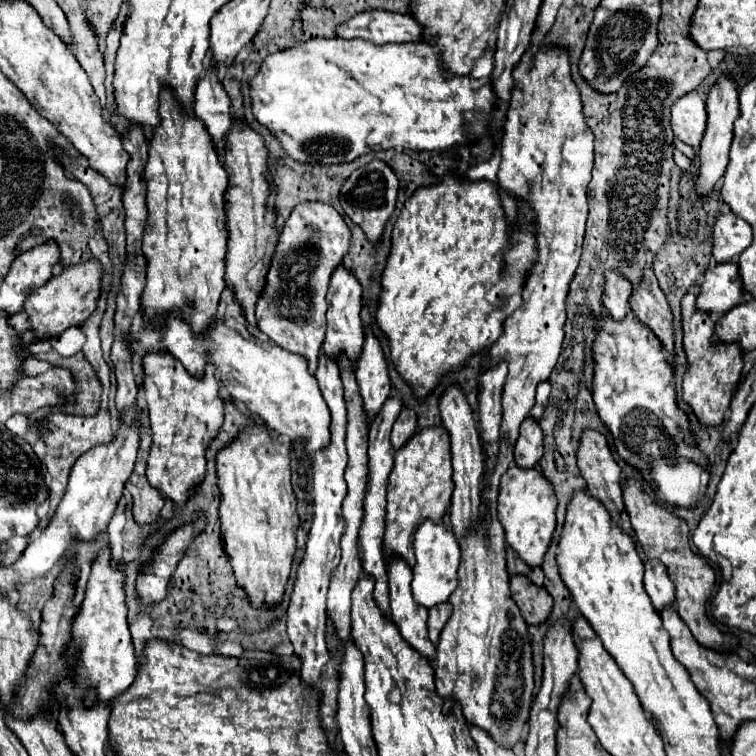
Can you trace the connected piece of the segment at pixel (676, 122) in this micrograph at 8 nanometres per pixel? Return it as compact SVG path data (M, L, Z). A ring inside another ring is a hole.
M696 91L680 97L672 105L670 125L680 141L698 149L706 125L706 105Z

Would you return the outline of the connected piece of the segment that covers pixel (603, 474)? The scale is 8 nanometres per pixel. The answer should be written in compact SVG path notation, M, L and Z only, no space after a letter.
M584 429L582 437L580 437L580 445L578 445L576 457L578 457L578 467L580 467L580 473L582 473L582 477L584 477L584 479L586 479L586 483L588 483L588 493L606 505L606 509L610 511L612 519L616 521L616 525L618 525L620 529L624 529L624 533L632 535L630 519L628 519L628 513L626 513L624 503L622 503L620 467L618 467L618 463L614 461L612 453L610 453L610 447L608 447L606 437L604 437L602 433L594 431L594 429Z

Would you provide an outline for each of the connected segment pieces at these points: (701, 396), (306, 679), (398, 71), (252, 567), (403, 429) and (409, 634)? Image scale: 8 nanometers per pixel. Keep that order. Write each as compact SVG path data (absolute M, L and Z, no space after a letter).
M692 285L690 293L682 299L682 329L684 329L684 353L688 359L688 369L682 379L682 401L690 405L696 419L706 427L718 427L730 405L730 397L740 383L742 373L742 351L738 345L714 345L714 321L708 313L696 311L696 285Z
M320 357L320 365L318 365L318 371L316 371L316 379L318 379L318 385L320 385L320 393L332 413L332 423L330 423L330 445L316 451L314 453L314 465L312 465L312 497L314 497L314 521L312 521L312 527L310 527L310 533L308 533L308 541L306 541L306 553L304 553L304 559L298 567L298 573L296 573L296 583L294 583L294 589L292 589L292 595L290 595L290 605L288 605L288 611L286 611L286 631L288 631L288 637L290 637L290 643L294 645L294 653L300 657L300 679L302 679L302 685L306 687L312 687L314 691L318 689L318 683L320 683L320 673L322 673L322 667L328 663L330 655L328 655L328 649L326 649L326 591L328 591L328 581L330 581L330 573L332 569L338 565L340 561L340 537L344 533L344 519L340 517L342 513L342 501L346 497L346 481L344 481L344 469L348 465L348 455L346 455L346 445L344 445L344 439L346 439L346 405L344 405L344 397L342 397L342 381L340 381L340 371L338 371L338 365L332 363L332 359Z
M374 9L362 11L340 23L336 27L338 37L316 37L294 43L284 51L276 51L262 61L258 75L250 81L252 113L256 121L268 127L268 131L278 139L284 153L298 163L340 165L350 163L368 151L380 149L442 151L462 145L462 141L482 137L488 133L492 113L492 89L488 89L488 77L448 77L442 69L440 51L422 43L422 33L424 29L414 17Z
M246 427L218 453L218 487L222 493L222 539L234 575L254 607L282 601L296 549L296 497L290 483L290 447L280 445L264 427Z
M402 409L394 427L392 427L392 449L400 449L416 431L416 413L410 409Z
M398 557L388 561L388 587L390 587L390 607L392 607L392 621L400 629L400 635L414 651L418 651L428 661L434 661L436 647L428 641L426 619L428 611L420 609L412 599L412 569L406 561Z

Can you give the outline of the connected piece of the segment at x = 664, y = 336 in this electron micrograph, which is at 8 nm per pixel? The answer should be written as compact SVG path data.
M650 267L644 269L638 287L632 293L630 307L636 317L652 329L652 333L660 339L662 347L674 357L674 343L672 343L672 313L668 309L666 297L658 287L658 281Z

